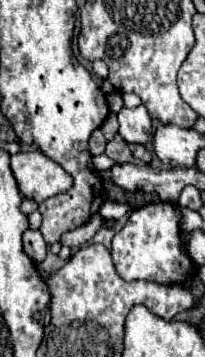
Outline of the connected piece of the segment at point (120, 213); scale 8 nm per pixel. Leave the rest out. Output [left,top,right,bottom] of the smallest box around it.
[99,200,131,220]

